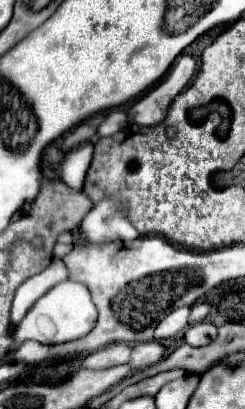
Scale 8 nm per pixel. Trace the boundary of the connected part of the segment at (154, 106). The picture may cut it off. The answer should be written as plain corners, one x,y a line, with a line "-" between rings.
182,54
166,80
162,80
156,88
144,94
130,110
130,122
138,126
156,126
166,118
168,106
176,98
176,94
188,84
188,80
196,72
196,58
194,54

